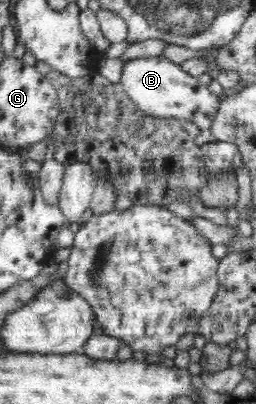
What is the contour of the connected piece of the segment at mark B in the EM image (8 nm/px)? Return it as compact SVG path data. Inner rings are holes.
M164 56L126 60L119 82L128 97L142 112L156 117L185 119L196 124L202 133L195 140L200 147L216 141L211 133L211 123L222 96L215 95L200 84L197 77L192 77L182 70L180 64L172 63Z

